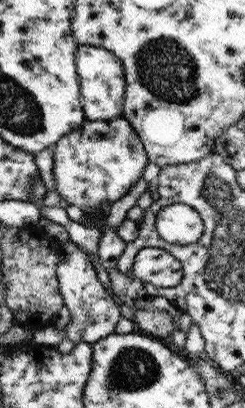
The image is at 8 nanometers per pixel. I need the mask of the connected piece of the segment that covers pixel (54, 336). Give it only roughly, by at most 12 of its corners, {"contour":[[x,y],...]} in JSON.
{"contour":[[59,243],[57,277],[70,313],[33,342],[95,343],[115,332],[124,308],[77,243]]}

